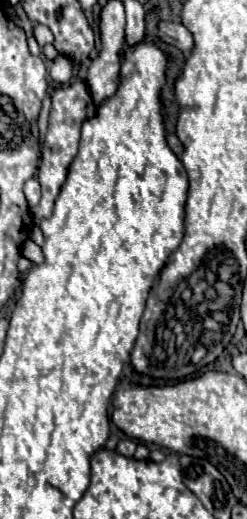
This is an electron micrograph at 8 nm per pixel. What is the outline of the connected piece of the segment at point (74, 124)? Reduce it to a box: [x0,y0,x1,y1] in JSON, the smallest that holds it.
[32,80,96,220]

